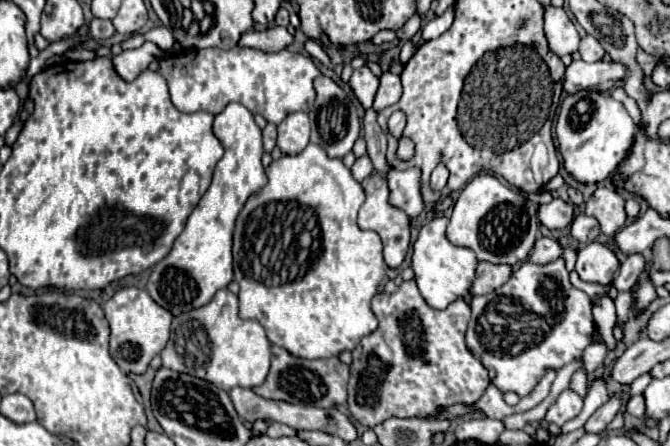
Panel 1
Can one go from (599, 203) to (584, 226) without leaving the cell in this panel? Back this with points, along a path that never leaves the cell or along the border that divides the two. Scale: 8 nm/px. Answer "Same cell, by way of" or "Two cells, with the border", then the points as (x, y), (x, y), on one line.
Two cells, with the border (584, 213), (589, 217), (594, 217), (595, 219), (597, 219), (600, 225), (601, 234)

